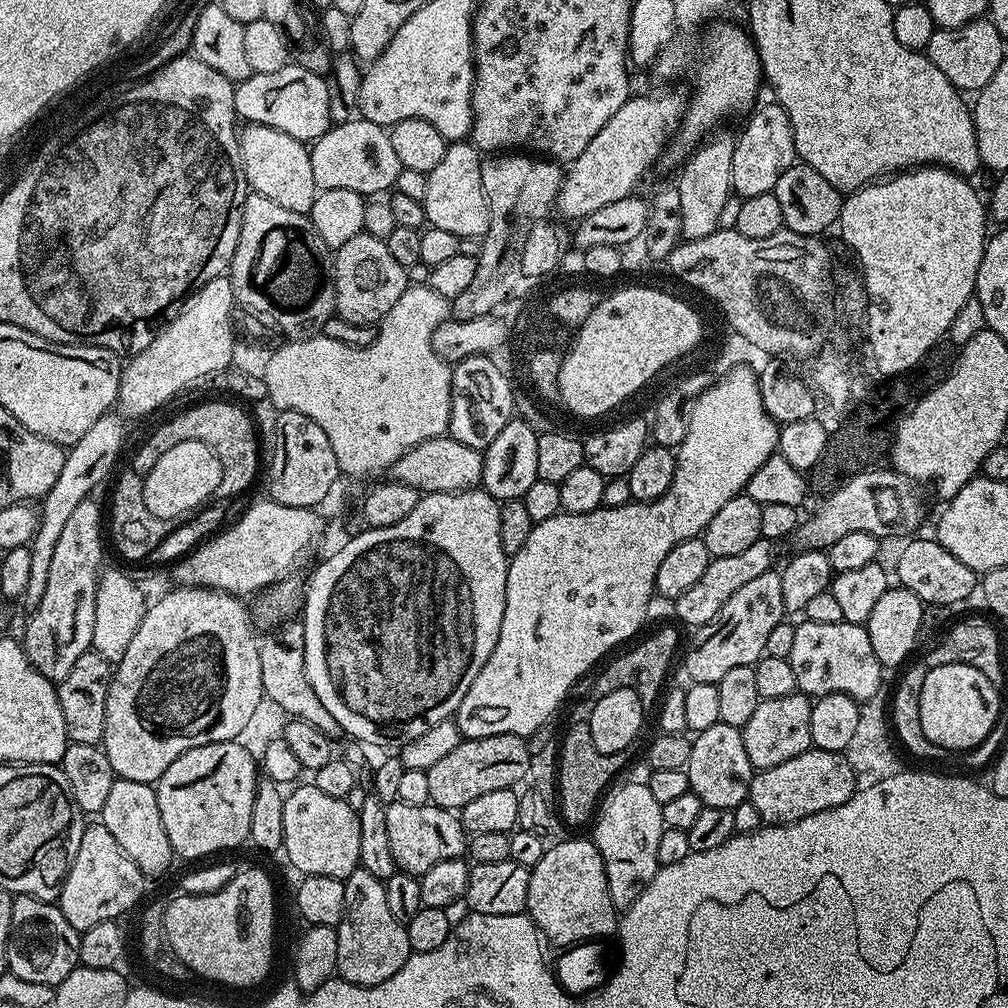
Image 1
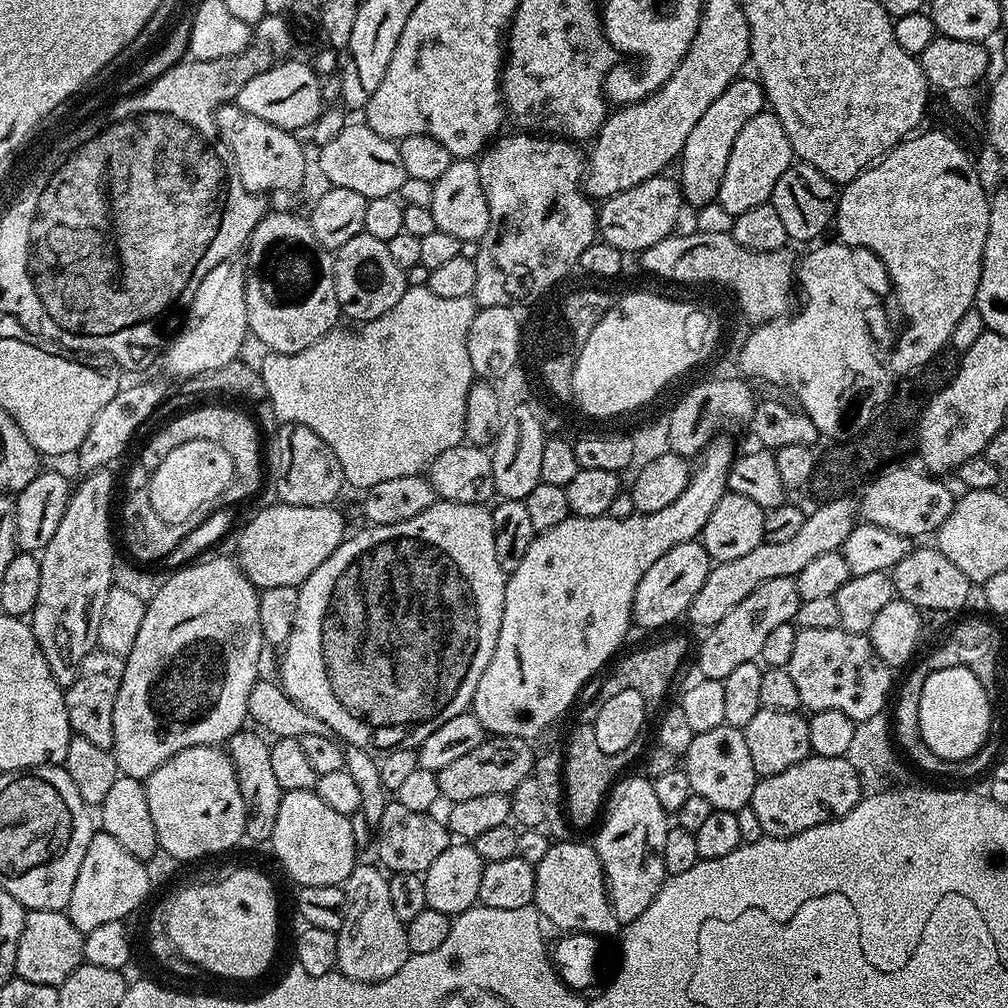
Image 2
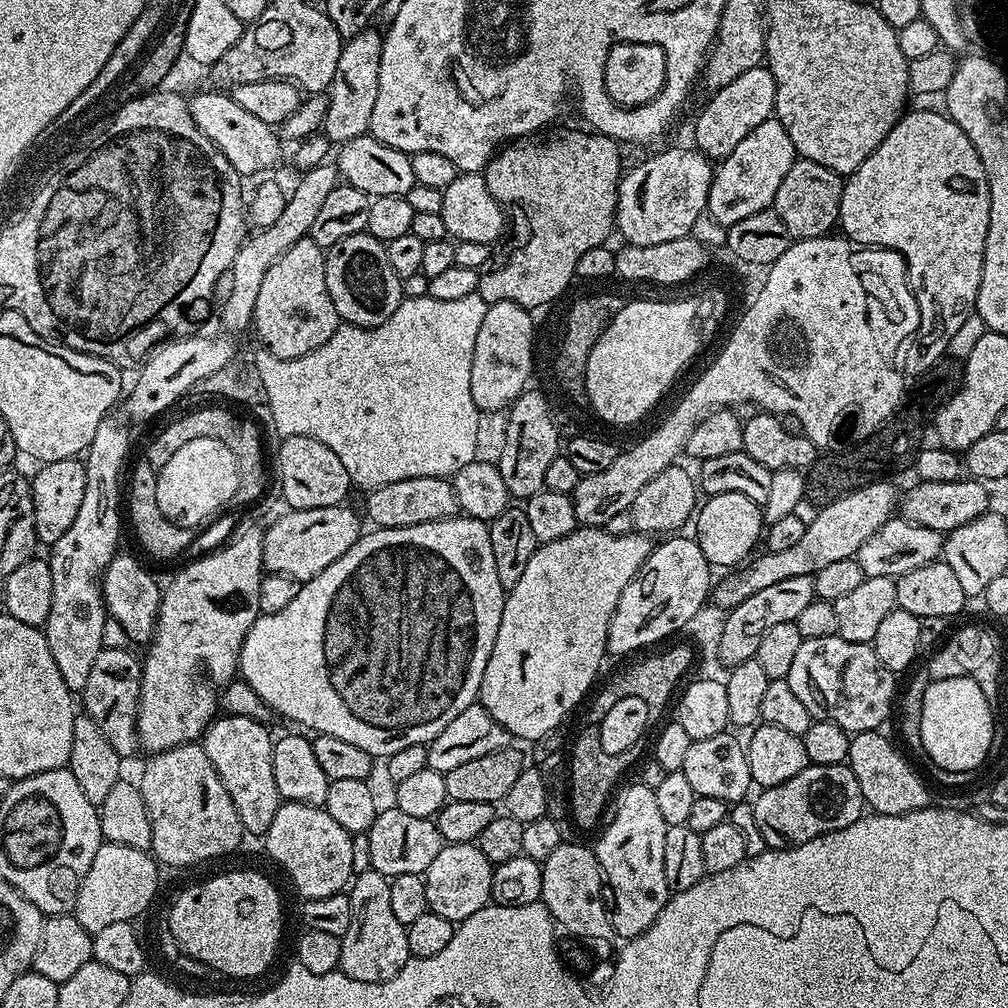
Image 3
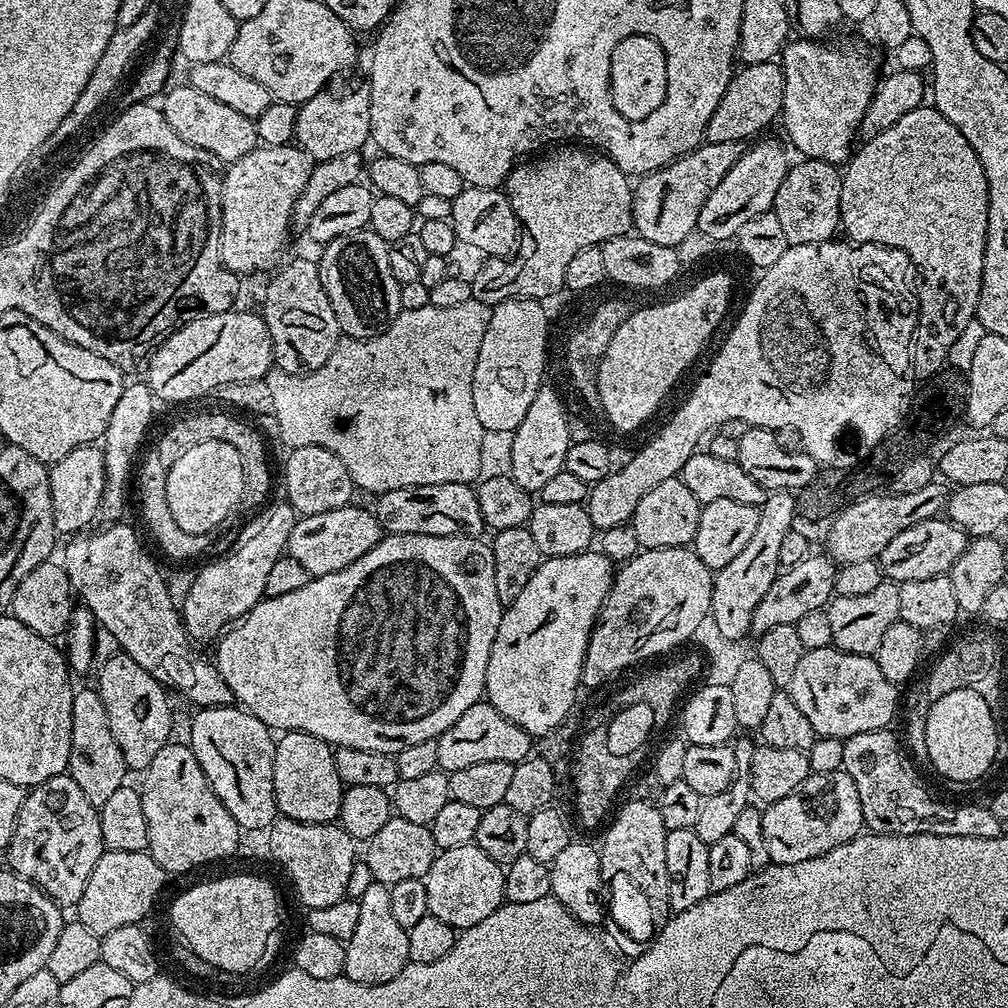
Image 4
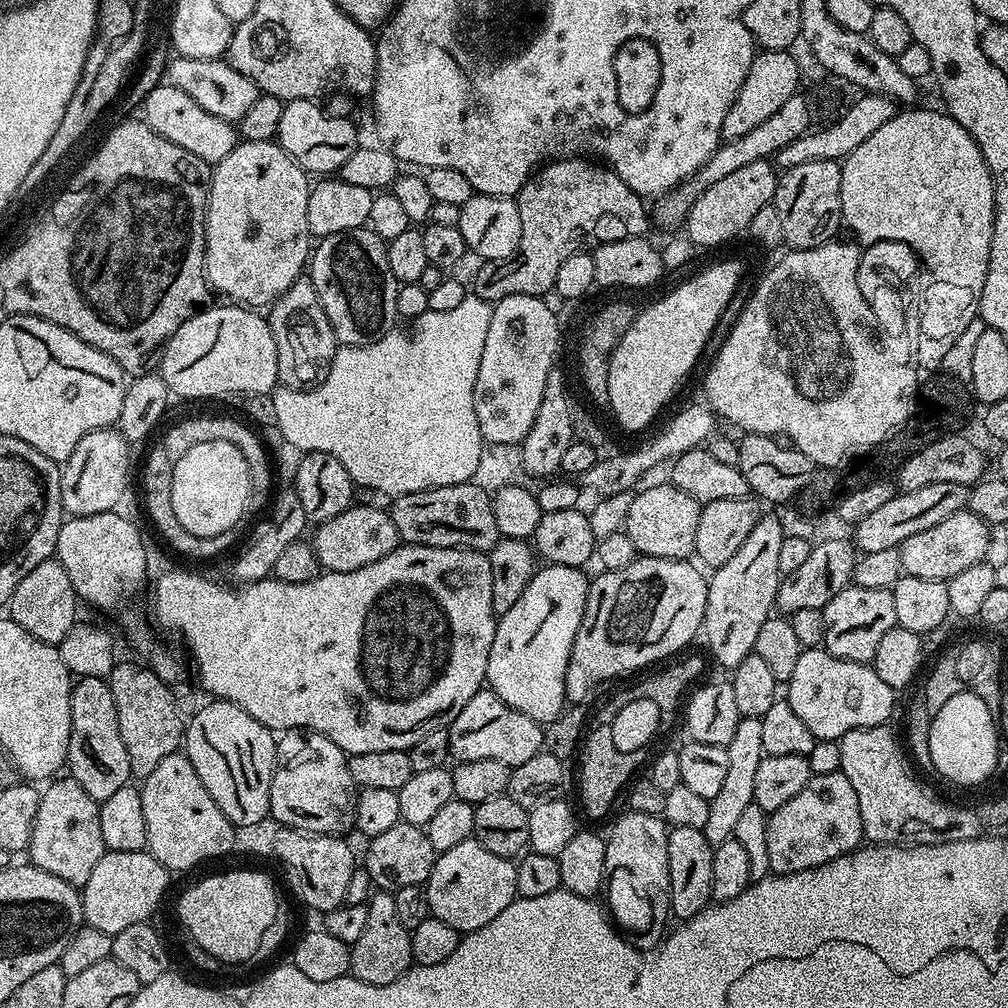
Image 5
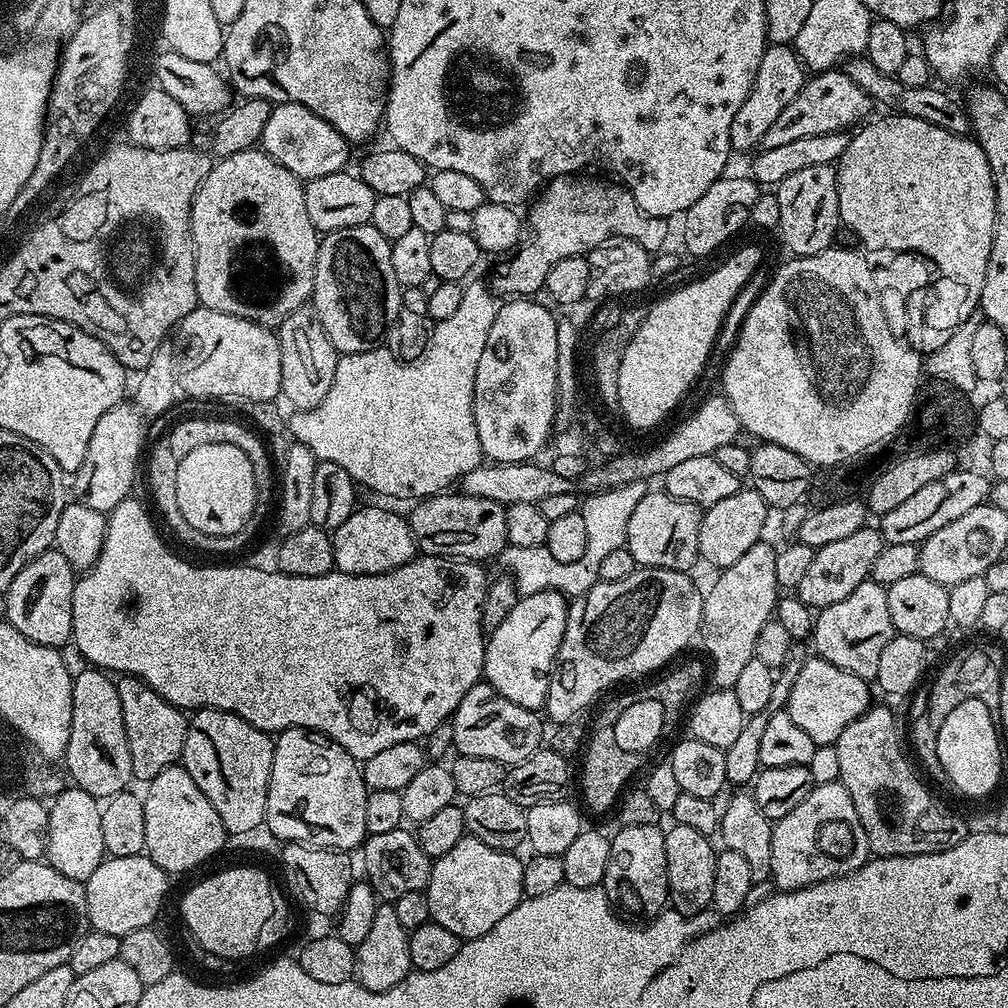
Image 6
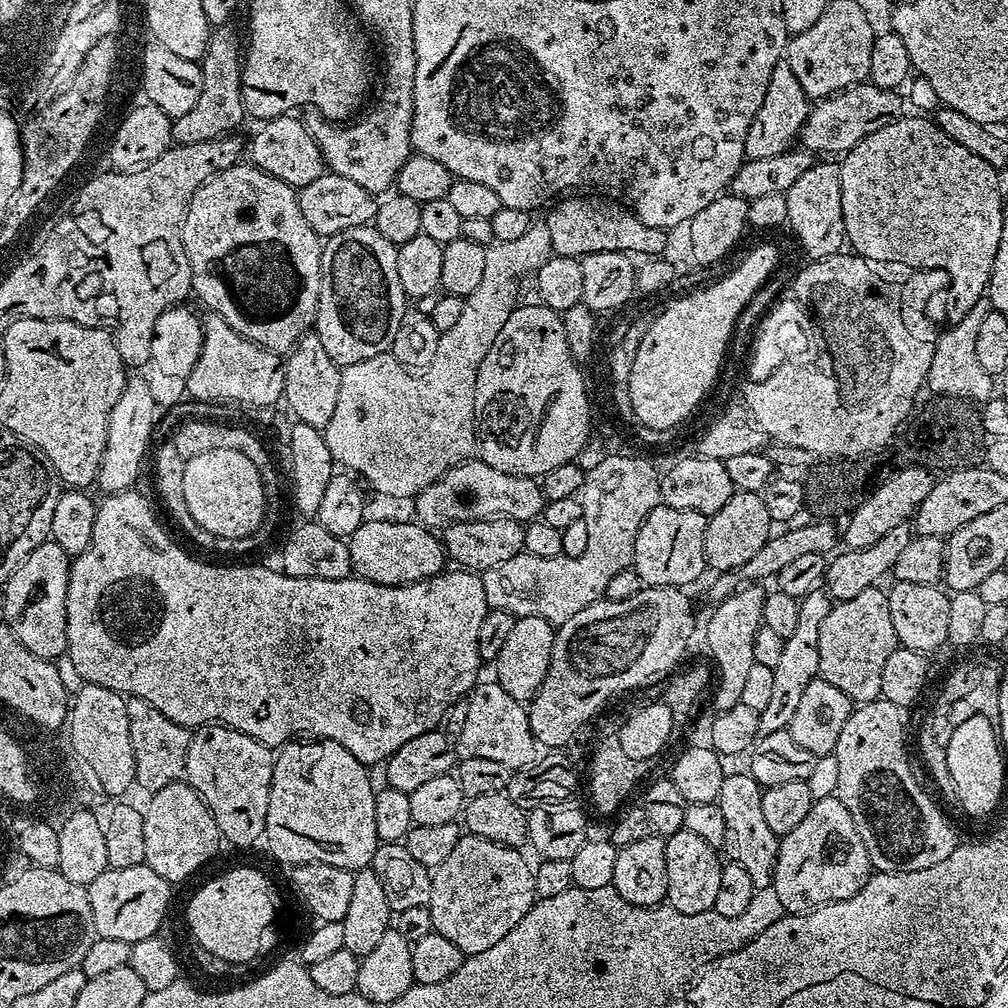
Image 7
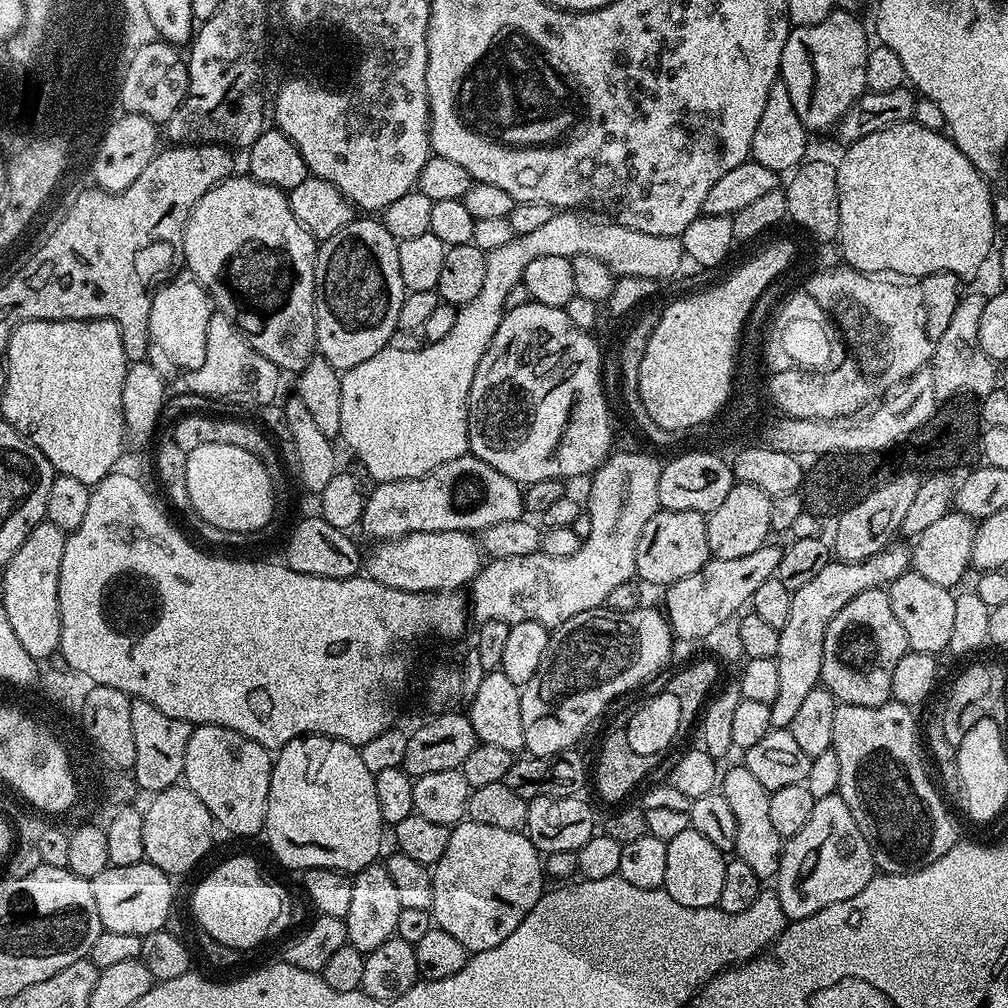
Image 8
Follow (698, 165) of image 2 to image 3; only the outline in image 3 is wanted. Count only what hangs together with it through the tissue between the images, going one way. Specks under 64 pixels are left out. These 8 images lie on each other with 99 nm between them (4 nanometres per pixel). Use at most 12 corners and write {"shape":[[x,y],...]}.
{"shape":[[738,74],[696,116],[695,147],[719,162],[773,119],[774,74]]}

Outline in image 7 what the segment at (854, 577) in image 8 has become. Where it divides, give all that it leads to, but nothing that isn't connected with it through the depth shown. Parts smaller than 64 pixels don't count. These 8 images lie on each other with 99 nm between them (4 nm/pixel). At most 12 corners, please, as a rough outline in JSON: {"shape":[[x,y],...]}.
{"shape":[[799,597],[798,626],[772,668],[760,736],[785,728],[820,676],[818,630],[834,601]]}

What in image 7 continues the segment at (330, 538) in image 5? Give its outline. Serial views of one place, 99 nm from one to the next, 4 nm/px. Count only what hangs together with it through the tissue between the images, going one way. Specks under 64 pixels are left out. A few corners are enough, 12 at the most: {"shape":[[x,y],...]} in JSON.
{"shape":[[365,519],[347,537],[353,573],[413,584],[445,571],[437,533]]}

